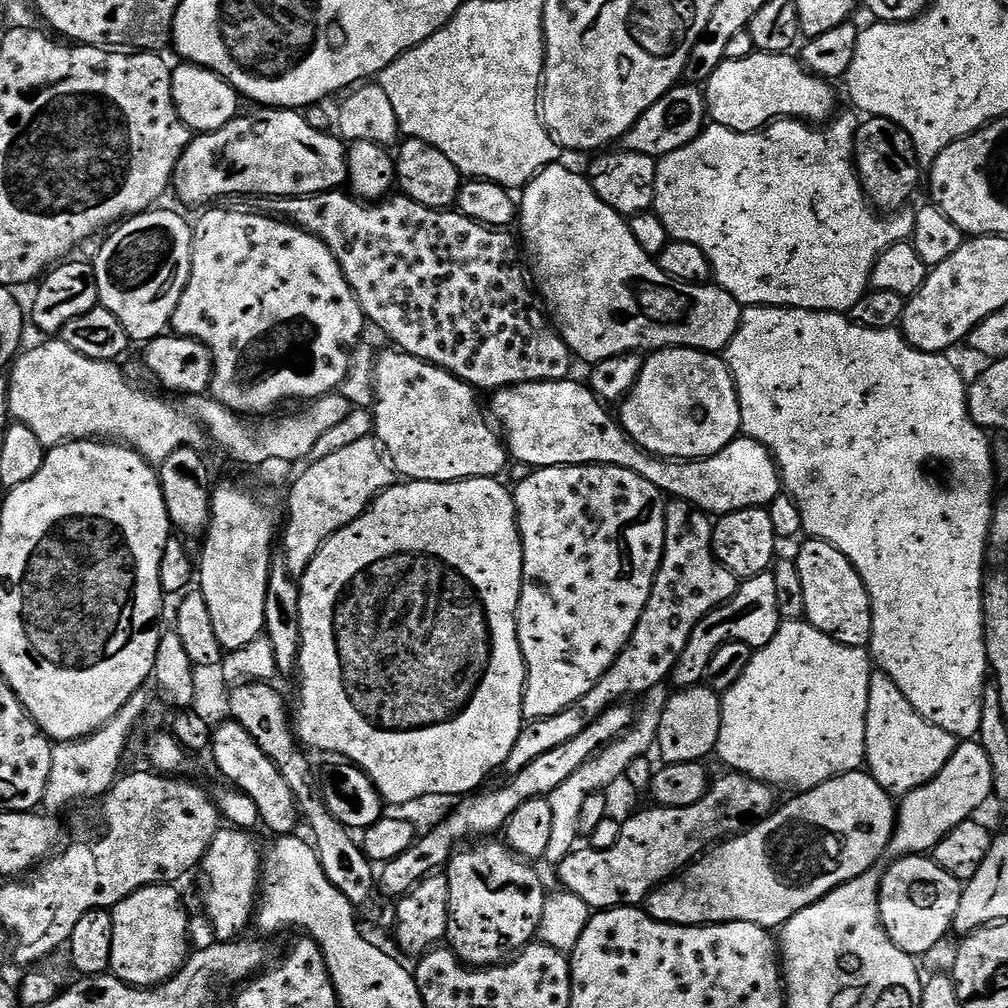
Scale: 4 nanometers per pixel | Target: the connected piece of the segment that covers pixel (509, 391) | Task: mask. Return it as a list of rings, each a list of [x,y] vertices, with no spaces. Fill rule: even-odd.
[[[575,378],[514,384],[511,388],[499,389],[493,396],[496,397],[492,400],[490,416],[502,433],[508,455],[515,463],[517,460],[520,464],[529,464],[529,469],[565,468],[568,464],[609,464],[634,470],[634,474],[646,478],[646,482],[650,482],[650,486],[654,486],[665,497],[685,500],[690,506],[716,518],[747,508],[768,508],[776,496],[781,495],[782,481],[776,459],[749,436],[741,435],[722,450],[718,450],[718,454],[701,460],[666,460],[663,456],[652,456],[643,452],[618,423],[617,417],[608,413],[611,411],[594,395],[591,387],[584,385],[583,388]]]

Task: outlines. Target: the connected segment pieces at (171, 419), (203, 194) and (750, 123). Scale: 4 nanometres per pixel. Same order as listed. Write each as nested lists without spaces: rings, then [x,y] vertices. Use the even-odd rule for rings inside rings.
[[[48,338],[37,348],[21,351],[11,365],[10,416],[17,424],[30,426],[45,449],[71,440],[123,442],[135,448],[149,464],[159,466],[174,450],[197,443],[200,428],[172,404],[139,392],[124,377],[116,362],[86,358],[70,350],[59,338]]]
[[[256,110],[256,113],[253,116],[244,116],[245,114],[237,115],[235,120],[229,122],[226,127],[222,130],[218,130],[217,132],[205,132],[203,134],[197,135],[193,140],[188,143],[188,148],[182,154],[182,158],[178,162],[178,166],[176,167],[176,173],[172,176],[171,187],[174,189],[176,188],[176,196],[178,199],[181,200],[184,204],[208,204],[211,205],[213,202],[211,200],[216,200],[219,196],[244,196],[243,198],[251,198],[253,196],[317,196],[318,194],[322,194],[323,192],[335,192],[337,190],[343,189],[345,187],[346,181],[348,179],[348,148],[346,147],[345,141],[341,139],[339,135],[333,134],[331,136],[328,132],[323,132],[320,128],[315,128],[314,125],[311,124],[310,121],[307,120],[307,115],[301,114],[299,111],[296,110]]]
[[[753,51],[746,58],[737,60],[723,60],[710,74],[710,78],[703,85],[704,100],[708,103],[708,114],[711,123],[726,126],[726,130],[735,132],[759,132],[769,124],[778,120],[802,120],[813,126],[823,125],[833,119],[836,108],[836,92],[831,83],[821,80],[813,72],[808,71],[795,55],[785,54],[772,56],[768,52]]]

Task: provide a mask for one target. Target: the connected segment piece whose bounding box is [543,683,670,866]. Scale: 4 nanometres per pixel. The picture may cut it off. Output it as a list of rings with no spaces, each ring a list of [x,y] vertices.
[[[667,683],[654,686],[649,692],[645,692],[642,697],[644,705],[639,705],[632,729],[617,738],[610,746],[602,749],[594,758],[590,758],[590,762],[586,762],[586,766],[580,767],[573,776],[566,778],[566,782],[562,782],[562,786],[558,786],[558,790],[554,790],[552,795],[547,797],[550,802],[550,810],[554,813],[550,842],[546,846],[546,854],[543,857],[547,863],[558,866],[577,847],[578,841],[581,839],[582,805],[586,803],[586,798],[590,798],[590,794],[595,792],[608,790],[616,779],[620,780],[625,775],[627,768],[635,759],[647,757],[651,753],[650,750],[653,751],[656,735],[662,722],[662,714],[668,705],[669,695],[670,688]]]

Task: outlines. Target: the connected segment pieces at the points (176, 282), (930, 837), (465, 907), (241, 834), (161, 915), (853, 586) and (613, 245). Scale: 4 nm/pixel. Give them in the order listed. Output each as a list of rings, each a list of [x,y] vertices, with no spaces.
[[[159,208],[130,216],[119,226],[113,227],[110,232],[112,237],[101,246],[100,253],[94,259],[100,295],[99,307],[110,310],[110,314],[122,322],[128,339],[132,342],[147,342],[169,331],[172,315],[186,290],[192,269],[193,225],[187,224],[178,213]]]
[[[960,742],[956,753],[932,781],[926,782],[899,801],[896,828],[892,831],[887,855],[899,858],[931,853],[947,832],[951,832],[962,821],[973,819],[977,815],[976,811],[992,795],[990,758],[986,758],[986,750],[982,750],[978,742]]]
[[[476,842],[473,848],[457,851],[446,865],[448,878],[448,934],[447,947],[463,964],[473,968],[491,968],[505,963],[519,954],[527,944],[536,940],[536,931],[542,918],[546,889],[533,865],[517,856],[507,843]]]
[[[232,826],[221,827],[202,861],[204,880],[208,883],[208,889],[204,892],[204,908],[208,911],[215,939],[220,942],[231,942],[243,933],[240,931],[250,924],[258,903],[262,868],[258,856],[252,853],[252,840],[248,836],[251,835],[247,831]]]
[[[176,884],[140,888],[112,907],[114,943],[110,946],[110,972],[135,988],[154,988],[171,980],[189,959],[188,908]]]
[[[805,539],[800,553],[794,556],[806,598],[804,611],[807,623],[839,644],[851,648],[868,648],[872,643],[872,603],[870,594],[854,566],[832,544],[824,540]]]
[[[557,162],[544,168],[523,189],[524,197],[521,195],[518,200],[518,229],[535,291],[561,340],[568,345],[569,353],[588,360],[589,365],[627,352],[651,354],[662,348],[697,348],[700,352],[723,353],[740,329],[740,303],[715,283],[679,284],[668,279],[659,263],[634,242],[628,220],[598,198],[591,179],[562,165]]]

